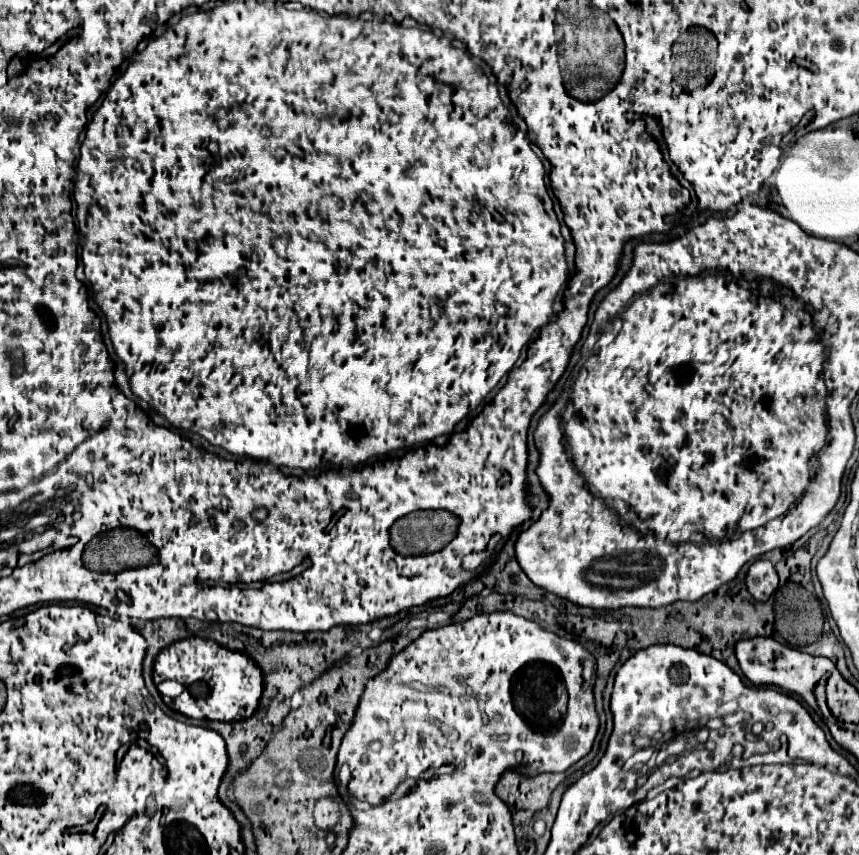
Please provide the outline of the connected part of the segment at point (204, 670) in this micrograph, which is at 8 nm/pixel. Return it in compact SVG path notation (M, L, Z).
M185 638L169 644L153 664L153 680L177 680L183 684L183 694L177 698L163 696L165 704L189 718L197 720L223 720L237 722L253 716L263 692L263 674L245 654L223 648L221 644L205 638Z

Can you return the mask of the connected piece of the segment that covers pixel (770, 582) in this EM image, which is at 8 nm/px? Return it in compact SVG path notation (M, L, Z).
M755 560L747 572L745 584L755 600L769 600L779 586L779 574L769 560Z

